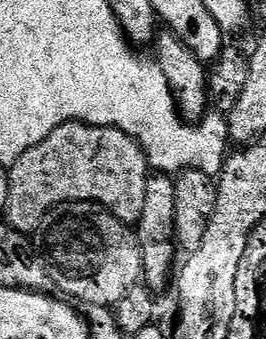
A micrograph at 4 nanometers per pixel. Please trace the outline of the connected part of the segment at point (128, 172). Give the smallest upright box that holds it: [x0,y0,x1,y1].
[21,122,152,212]

